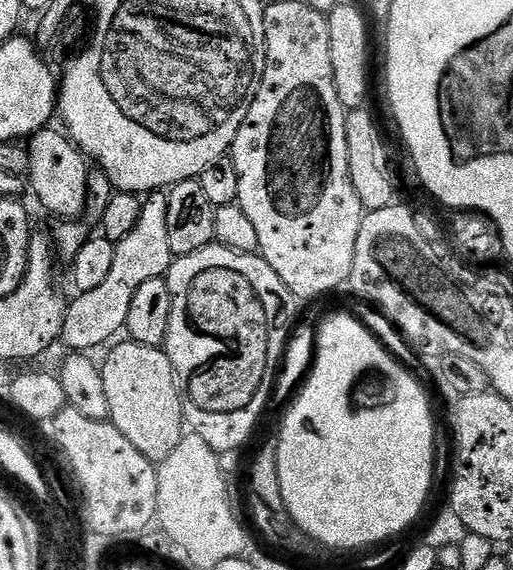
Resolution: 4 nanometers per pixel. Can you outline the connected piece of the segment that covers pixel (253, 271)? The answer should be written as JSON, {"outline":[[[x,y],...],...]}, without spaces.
{"outline":[[[216,241],[203,249],[195,249],[195,253],[176,256],[169,267],[167,282],[171,293],[171,317],[167,321],[167,337],[163,350],[173,368],[176,369],[175,379],[181,392],[181,408],[185,410],[185,422],[191,428],[192,434],[207,441],[207,445],[211,445],[213,451],[218,453],[237,451],[252,437],[261,415],[263,419],[266,414],[267,404],[270,402],[275,380],[278,378],[279,368],[283,363],[283,356],[287,350],[287,344],[290,342],[291,332],[295,327],[293,318],[297,315],[298,300],[289,292],[287,285],[283,285],[279,273],[275,273],[275,269],[271,269],[271,265],[267,265],[267,261],[261,258],[260,254],[248,255],[232,251]]]}

